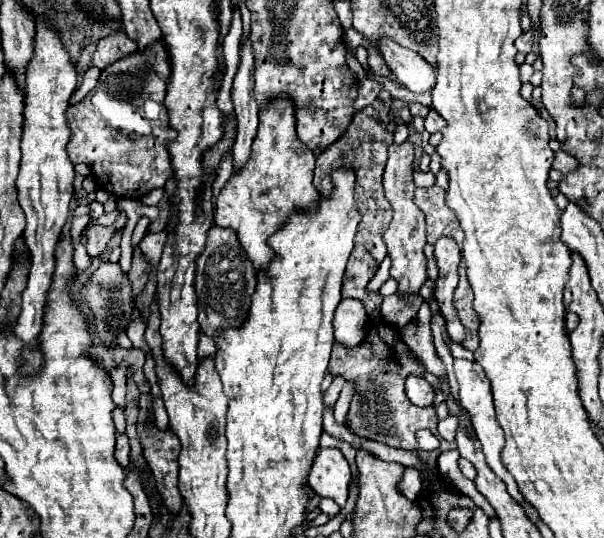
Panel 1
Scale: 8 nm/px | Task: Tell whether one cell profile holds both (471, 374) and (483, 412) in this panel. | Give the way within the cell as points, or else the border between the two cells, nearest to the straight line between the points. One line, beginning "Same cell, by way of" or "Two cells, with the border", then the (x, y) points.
Same cell, by way of (483, 406)

